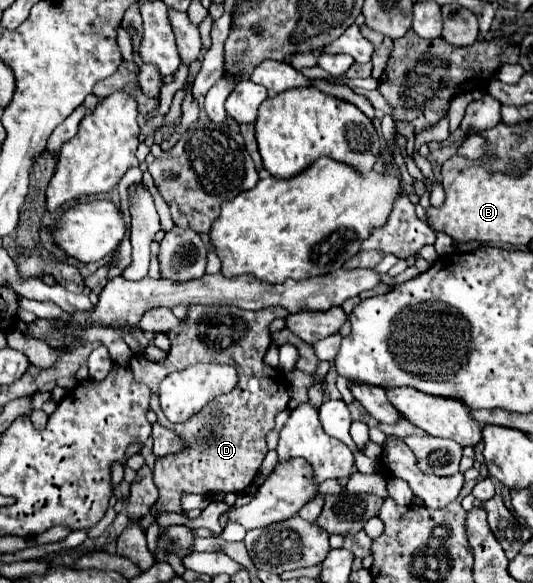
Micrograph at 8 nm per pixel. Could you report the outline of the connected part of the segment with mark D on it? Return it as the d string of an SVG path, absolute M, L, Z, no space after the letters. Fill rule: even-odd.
M192 305L188 307L186 317L180 321L178 327L174 327L172 331L168 331L168 339L172 341L172 349L166 357L166 361L160 363L152 363L148 361L144 355L132 355L130 359L130 367L134 373L134 379L146 383L152 391L152 401L150 401L150 409L158 415L158 423L174 429L178 435L182 435L182 439L188 443L188 447L182 453L176 455L168 455L164 459L156 459L154 465L154 483L160 491L158 501L150 507L152 517L156 519L160 513L164 511L172 511L172 513L184 513L180 499L186 493L200 493L200 495L210 495L210 493L240 493L244 491L252 479L258 473L260 463L266 457L266 433L274 427L274 417L284 411L288 407L290 395L288 395L288 379L282 371L272 369L270 365L264 363L264 353L270 347L270 333L268 333L268 325L278 319L278 317L286 317L288 311L284 311L284 307L266 307L260 311L244 311L240 307L230 307L230 305ZM194 363L228 363L234 369L238 369L240 381L236 385L234 391L230 391L228 395L218 397L216 401L212 401L206 409L202 409L194 421L188 423L180 423L174 425L166 419L166 415L160 411L160 403L158 397L158 388L160 381L164 377L168 377L172 371L178 369L186 369L188 365Z

